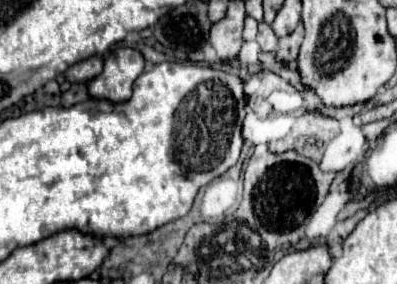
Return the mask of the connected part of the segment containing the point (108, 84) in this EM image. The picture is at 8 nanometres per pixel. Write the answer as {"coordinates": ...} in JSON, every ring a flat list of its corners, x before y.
{"coordinates":[[120,47,106,57,102,75,88,81,88,93,94,99,124,103,130,99,132,83,142,71,144,71,142,53,136,49]]}

